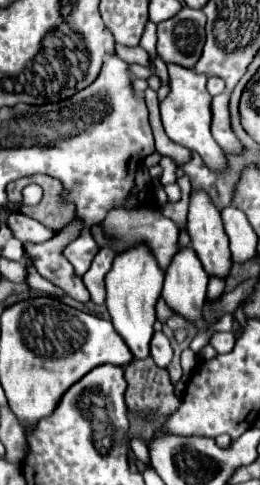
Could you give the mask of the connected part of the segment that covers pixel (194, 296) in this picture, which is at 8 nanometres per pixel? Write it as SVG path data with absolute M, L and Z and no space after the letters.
M180 248L180 252L174 256L174 262L170 264L170 270L166 272L162 298L174 314L186 318L190 324L194 324L198 328L196 336L190 342L190 349L194 352L200 352L210 342L214 332L230 332L233 328L232 314L224 315L218 322L206 322L204 320L202 308L204 308L204 302L206 302L206 286L208 286L208 276L202 270L202 264L200 264L198 256L194 254L194 250L192 248Z

